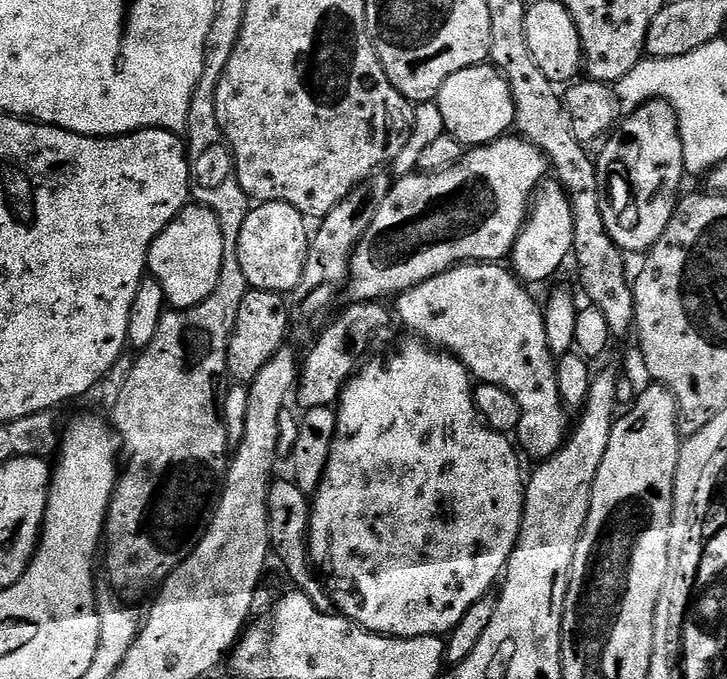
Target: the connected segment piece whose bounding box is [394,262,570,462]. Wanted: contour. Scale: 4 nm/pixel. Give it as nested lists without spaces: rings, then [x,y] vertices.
[[[465,262],[462,264],[457,264],[456,267],[448,269],[447,272],[439,273],[436,276],[430,278],[429,280],[422,282],[418,286],[414,286],[413,288],[408,289],[405,292],[401,292],[400,295],[395,297],[395,300],[394,300],[394,304],[396,304],[396,312],[394,308],[394,316],[395,316],[395,319],[397,316],[397,318],[400,319],[401,322],[404,323],[405,326],[408,327],[410,331],[412,331],[412,334],[415,334],[417,337],[423,338],[425,341],[427,341],[429,345],[431,345],[431,347],[437,350],[447,350],[449,353],[451,353],[451,355],[455,357],[455,359],[458,360],[460,364],[462,364],[464,368],[466,368],[468,372],[471,373],[473,377],[475,377],[477,381],[479,381],[479,383],[493,384],[494,386],[498,386],[499,388],[505,388],[508,391],[508,393],[512,395],[512,397],[514,398],[514,402],[516,403],[518,410],[520,411],[520,417],[518,418],[518,426],[516,427],[516,430],[514,433],[514,440],[515,439],[517,440],[517,441],[515,440],[515,443],[518,445],[518,448],[519,448],[518,443],[520,443],[521,450],[524,451],[526,455],[533,456],[534,458],[533,461],[539,462],[541,460],[547,460],[549,456],[553,456],[553,454],[555,454],[555,452],[557,452],[557,450],[560,449],[561,446],[564,445],[564,441],[566,439],[566,433],[569,431],[569,428],[570,428],[570,423],[568,424],[567,418],[564,417],[564,415],[566,415],[566,410],[564,406],[561,404],[560,395],[558,394],[558,384],[556,382],[556,360],[554,359],[552,353],[549,351],[548,344],[546,342],[546,330],[544,329],[544,326],[542,323],[541,305],[539,303],[535,304],[535,302],[532,301],[532,296],[530,293],[528,293],[531,291],[529,291],[529,289],[525,287],[525,285],[521,283],[521,281],[517,279],[517,277],[513,275],[513,273],[509,271],[507,267],[504,267],[505,269],[500,268],[500,267],[504,267],[504,266],[501,266],[499,263],[496,263],[496,262]]]

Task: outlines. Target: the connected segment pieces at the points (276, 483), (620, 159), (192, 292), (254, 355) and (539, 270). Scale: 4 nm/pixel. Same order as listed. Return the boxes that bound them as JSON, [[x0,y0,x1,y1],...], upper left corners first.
[[268,479,334,613],[595,100,686,254],[147,203,224,309],[228,290,290,382],[511,182,573,286]]

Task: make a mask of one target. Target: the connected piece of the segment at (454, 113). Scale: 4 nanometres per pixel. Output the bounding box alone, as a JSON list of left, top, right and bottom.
[434,62,513,146]

